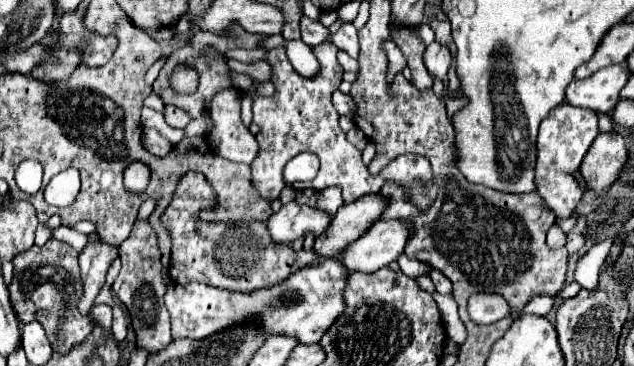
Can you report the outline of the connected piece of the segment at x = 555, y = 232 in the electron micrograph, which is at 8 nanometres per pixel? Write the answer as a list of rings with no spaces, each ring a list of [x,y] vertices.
[[[553,225],[553,227],[547,231],[547,245],[549,245],[551,249],[563,247],[565,241],[567,241],[567,235],[565,235],[557,225]]]

